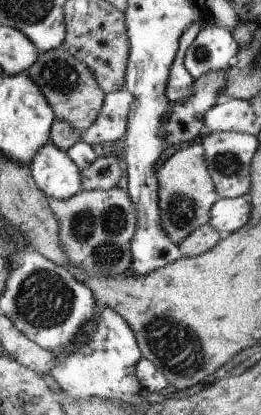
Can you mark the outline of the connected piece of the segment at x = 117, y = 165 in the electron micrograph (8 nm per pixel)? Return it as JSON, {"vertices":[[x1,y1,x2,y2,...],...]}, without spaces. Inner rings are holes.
{"vertices":[[99,156,81,173,81,190,109,190,119,184,123,176,121,160,118,156]]}

